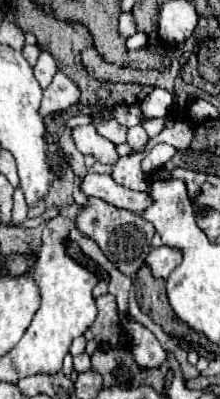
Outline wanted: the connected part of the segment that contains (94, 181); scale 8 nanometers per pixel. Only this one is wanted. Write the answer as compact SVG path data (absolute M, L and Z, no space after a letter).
M88 172L80 182L80 190L86 196L100 198L116 208L126 208L136 214L140 214L140 208L148 208L148 194L146 192L132 192L132 190L116 184L114 178L106 176L106 174Z

